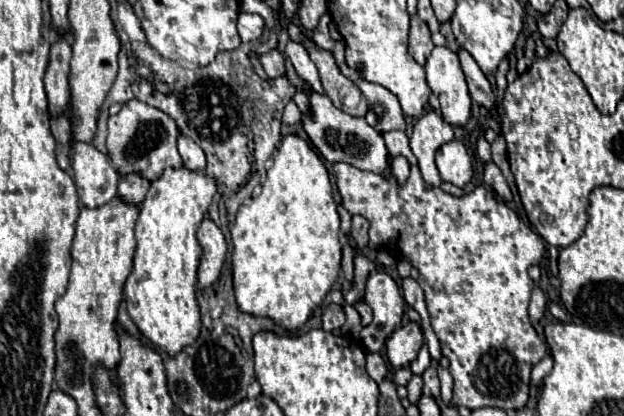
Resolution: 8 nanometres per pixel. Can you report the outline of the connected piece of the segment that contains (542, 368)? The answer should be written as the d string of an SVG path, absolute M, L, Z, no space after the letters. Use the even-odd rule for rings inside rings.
M547 355L545 359L541 359L535 367L533 367L533 373L531 373L531 379L533 379L533 383L535 385L541 385L541 381L543 381L543 377L551 371L551 365L553 365L553 359L551 359L551 355Z

